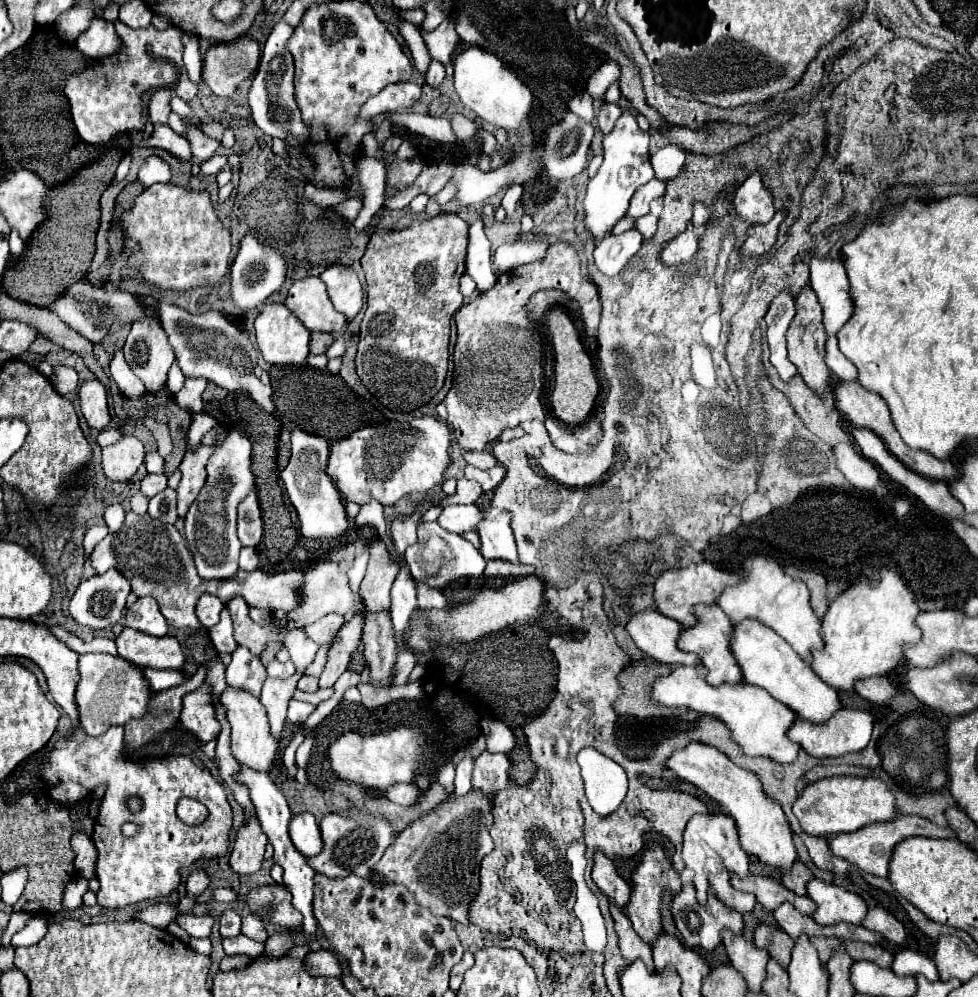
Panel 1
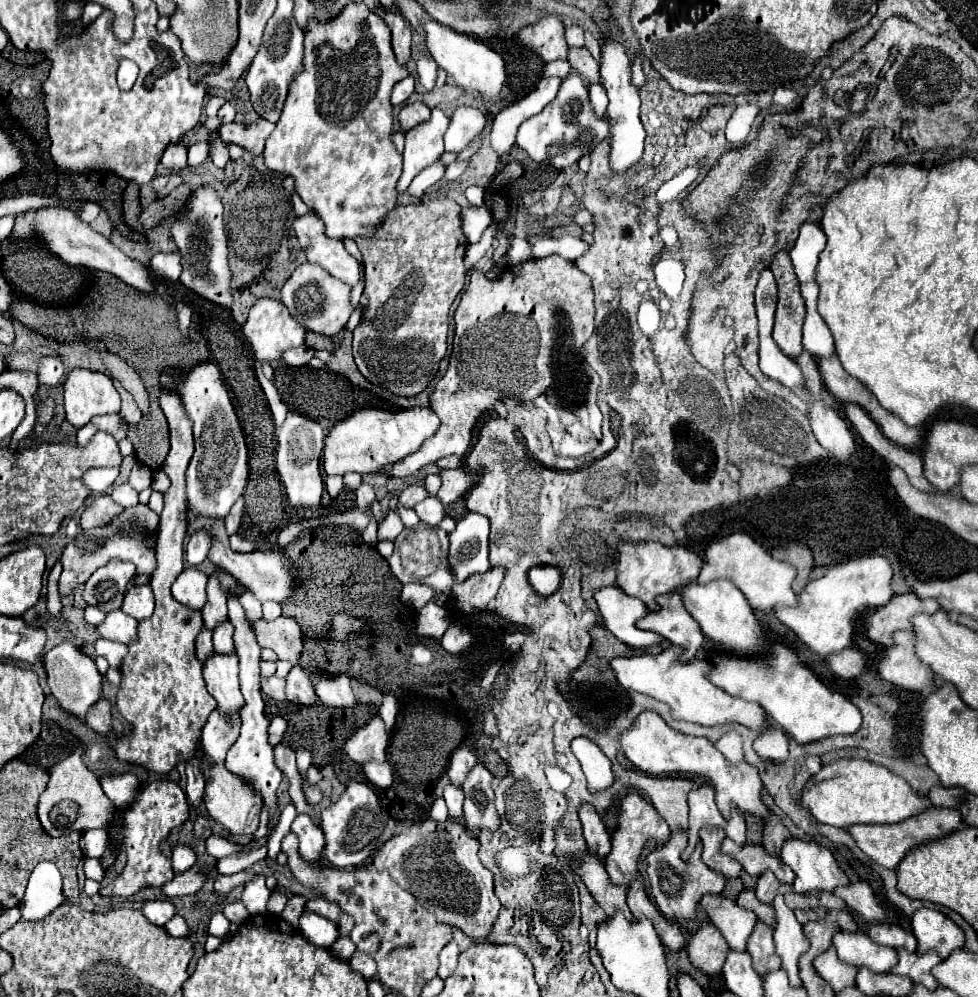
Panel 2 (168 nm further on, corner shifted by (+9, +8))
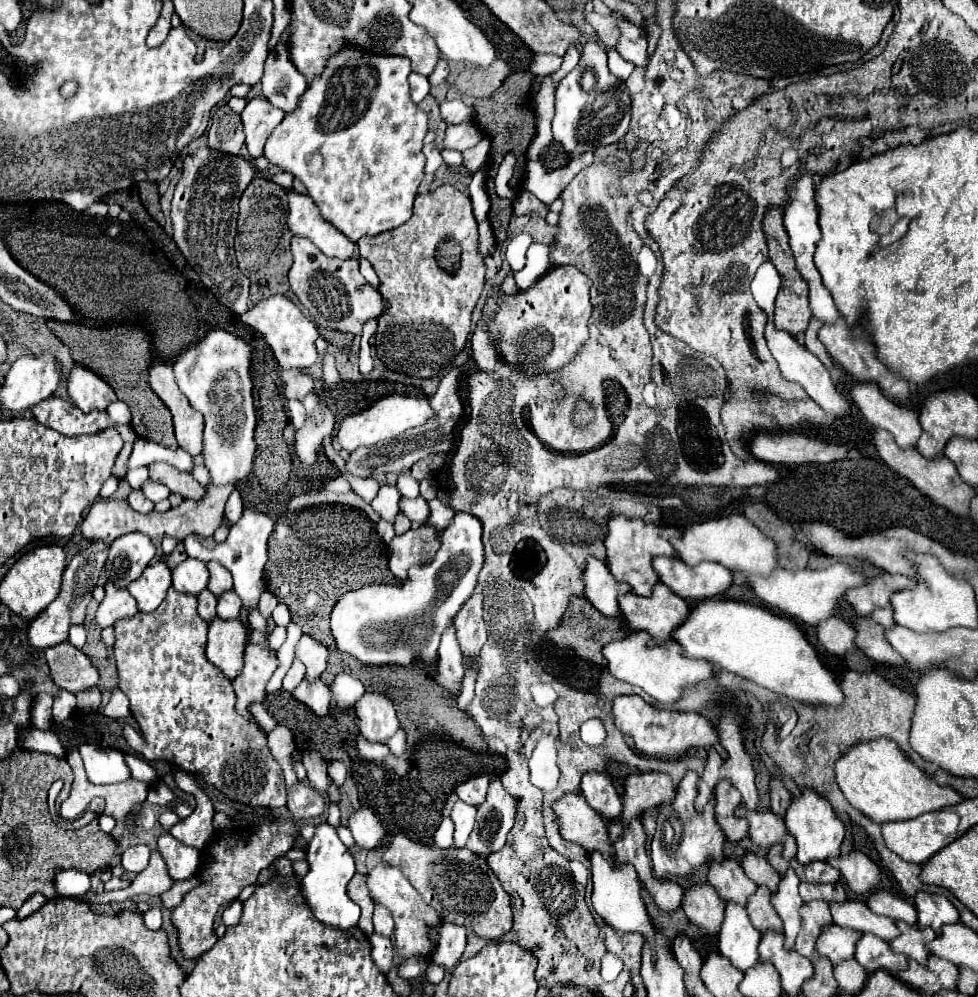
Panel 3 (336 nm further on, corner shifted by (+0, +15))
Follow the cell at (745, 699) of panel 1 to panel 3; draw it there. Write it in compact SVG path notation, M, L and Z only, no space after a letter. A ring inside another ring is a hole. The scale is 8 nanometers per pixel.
M632 633L624 639L610 641L604 649L602 655L608 661L606 669L610 675L614 675L620 681L626 681L630 685L640 687L646 691L650 697L662 703L674 703L682 697L684 687L698 683L700 679L712 677L712 665L702 661L702 659L692 659L680 653L678 645L668 645L668 643L648 643L650 635L648 633Z

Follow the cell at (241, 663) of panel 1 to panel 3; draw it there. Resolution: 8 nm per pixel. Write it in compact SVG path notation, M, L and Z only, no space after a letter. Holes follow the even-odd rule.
M228 589L222 595L218 595L218 607L216 607L218 617L222 617L222 619L238 619L240 607L242 607L242 599L234 593L234 589Z

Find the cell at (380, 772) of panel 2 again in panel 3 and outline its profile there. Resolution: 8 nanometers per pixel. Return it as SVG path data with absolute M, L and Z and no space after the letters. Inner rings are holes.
M362 735L358 737L358 751L360 751L360 757L368 761L376 761L376 763L380 763L386 755L390 755L390 749L384 743L372 743L364 739Z

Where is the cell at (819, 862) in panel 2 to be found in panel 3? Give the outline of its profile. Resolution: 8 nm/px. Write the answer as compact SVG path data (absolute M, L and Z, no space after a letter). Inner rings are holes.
M800 789L798 797L792 797L792 803L786 809L784 815L786 827L796 837L798 843L798 861L800 863L812 863L814 859L826 861L828 857L840 855L840 843L844 839L844 823L836 817L830 801L816 793L814 789Z

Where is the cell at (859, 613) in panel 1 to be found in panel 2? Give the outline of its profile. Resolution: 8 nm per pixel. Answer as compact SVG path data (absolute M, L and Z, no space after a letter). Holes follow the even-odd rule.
M861 556L845 564L833 566L823 578L811 580L799 594L799 608L779 608L775 616L789 626L801 642L805 642L811 652L827 658L853 646L853 616L863 610L875 610L889 604L895 596L893 588L893 568L887 556Z

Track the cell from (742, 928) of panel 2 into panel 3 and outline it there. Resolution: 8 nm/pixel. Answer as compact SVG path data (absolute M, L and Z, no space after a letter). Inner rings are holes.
M736 859L710 861L708 881L724 901L734 901L738 905L746 905L748 895L756 891L756 883L746 877L742 865Z

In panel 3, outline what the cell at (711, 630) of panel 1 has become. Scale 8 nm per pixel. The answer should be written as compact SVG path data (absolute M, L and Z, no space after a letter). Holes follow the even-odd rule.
M662 583L652 587L648 599L626 593L618 597L618 605L630 631L646 631L654 641L666 643L672 643L670 631L680 625L690 611L690 605Z

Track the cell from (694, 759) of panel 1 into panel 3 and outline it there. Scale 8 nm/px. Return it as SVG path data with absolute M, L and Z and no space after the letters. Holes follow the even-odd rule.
M620 695L612 701L612 717L614 725L622 733L632 735L636 749L648 757L680 757L690 747L716 747L722 753L716 729L700 713L656 709L638 695Z

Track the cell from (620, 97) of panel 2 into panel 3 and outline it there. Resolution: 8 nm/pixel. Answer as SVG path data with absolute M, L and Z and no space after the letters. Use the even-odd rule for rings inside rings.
M612 13L616 19L618 19L618 25L620 25L620 43L618 43L618 53L632 61L636 67L642 67L646 65L648 61L648 53L646 53L646 35L642 35L642 29L636 27L636 25L630 25L624 21L622 15L618 13Z

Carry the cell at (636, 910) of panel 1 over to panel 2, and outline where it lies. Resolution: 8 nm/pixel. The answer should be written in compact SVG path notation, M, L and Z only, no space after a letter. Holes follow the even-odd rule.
M629 794L623 798L621 802L621 816L619 816L619 830L613 834L613 850L611 854L605 858L605 868L609 872L609 878L615 886L625 886L629 888L633 880L639 878L639 858L641 852L645 848L645 844L649 840L653 840L655 844L665 844L671 836L671 830L667 826L667 822L659 816L659 812L647 804L641 796L637 794Z

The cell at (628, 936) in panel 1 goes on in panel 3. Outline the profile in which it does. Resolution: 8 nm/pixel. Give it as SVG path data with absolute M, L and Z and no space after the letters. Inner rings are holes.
M564 793L554 805L552 811L556 815L556 823L560 827L560 835L590 853L590 849L598 849L604 857L614 861L614 851L606 833L606 823L592 809L582 793Z

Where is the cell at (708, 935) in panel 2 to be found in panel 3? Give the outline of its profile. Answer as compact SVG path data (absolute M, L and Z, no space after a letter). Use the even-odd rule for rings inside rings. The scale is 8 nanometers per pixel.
M694 883L684 891L682 909L688 919L700 927L700 931L716 935L722 925L724 901L710 883Z

